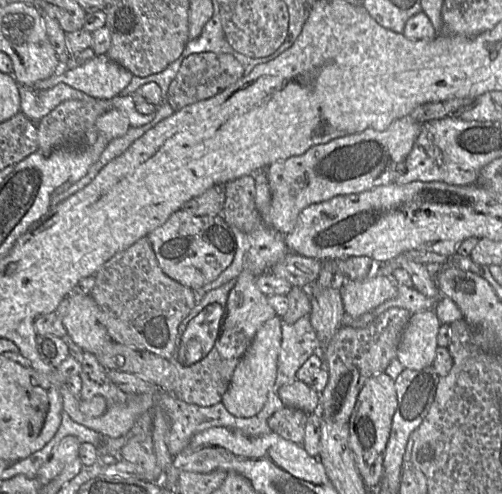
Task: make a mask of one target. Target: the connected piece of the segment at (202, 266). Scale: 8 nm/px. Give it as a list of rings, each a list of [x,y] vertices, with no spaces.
[[[179,209],[146,237],[163,272],[193,290],[214,280],[232,263],[237,252],[234,227],[221,214],[194,216]]]

